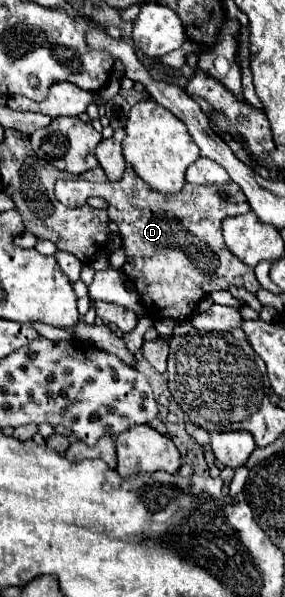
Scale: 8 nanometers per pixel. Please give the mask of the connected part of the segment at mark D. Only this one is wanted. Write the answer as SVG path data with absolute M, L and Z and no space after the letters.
M127 165L123 179L115 185L59 179L55 183L55 195L67 207L79 207L93 195L103 197L109 203L109 219L117 225L127 255L123 273L135 285L147 313L155 321L189 319L197 303L213 291L235 285L255 295L261 287L255 269L235 261L221 237L221 221L225 217L251 211L247 197L243 197L243 191L235 183L205 187L187 183L179 193L163 197L163 193L151 193L151 189L139 181L131 165Z

